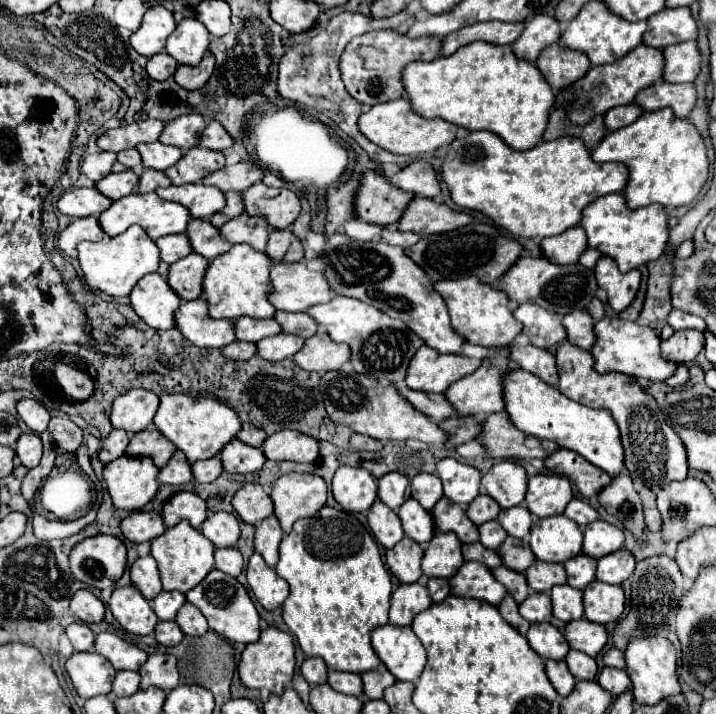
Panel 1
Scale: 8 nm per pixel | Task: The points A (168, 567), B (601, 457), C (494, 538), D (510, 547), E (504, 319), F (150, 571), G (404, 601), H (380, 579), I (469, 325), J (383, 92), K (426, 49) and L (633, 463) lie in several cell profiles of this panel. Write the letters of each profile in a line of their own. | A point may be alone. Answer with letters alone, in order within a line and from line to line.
A
B
C
D
E I
F
G
H
J K
L

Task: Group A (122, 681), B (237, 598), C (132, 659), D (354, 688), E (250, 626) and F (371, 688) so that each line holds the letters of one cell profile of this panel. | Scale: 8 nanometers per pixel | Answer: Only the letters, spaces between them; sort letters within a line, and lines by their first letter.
A
B E
C
D
F

